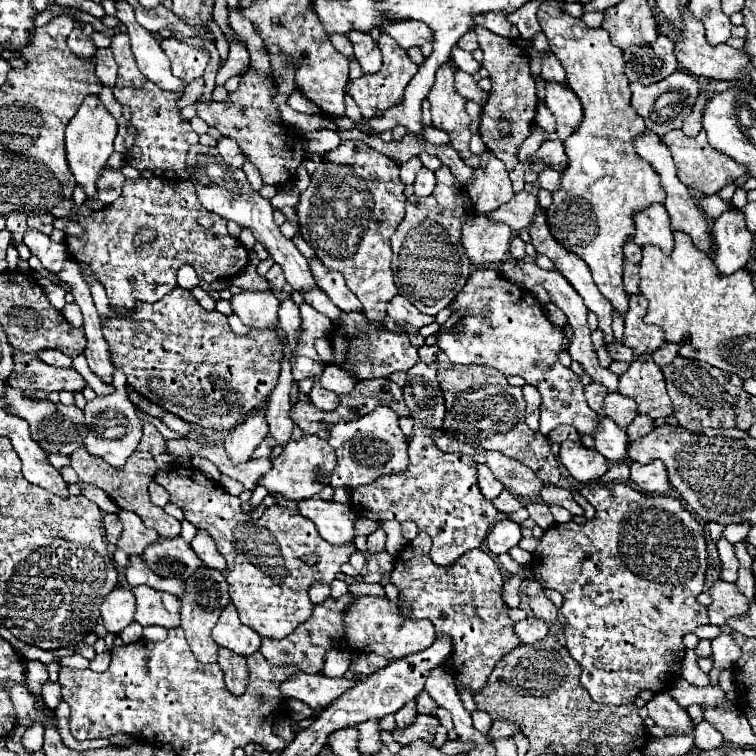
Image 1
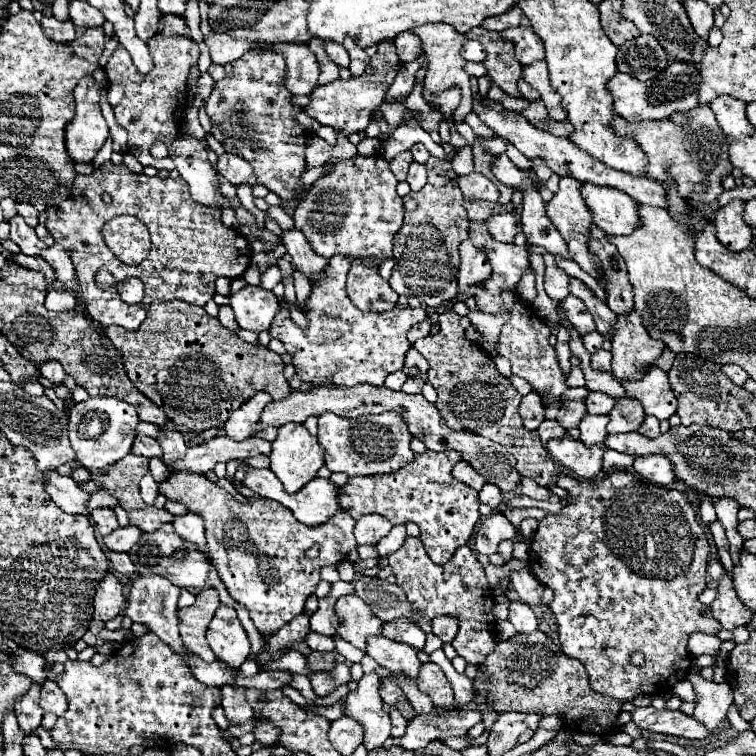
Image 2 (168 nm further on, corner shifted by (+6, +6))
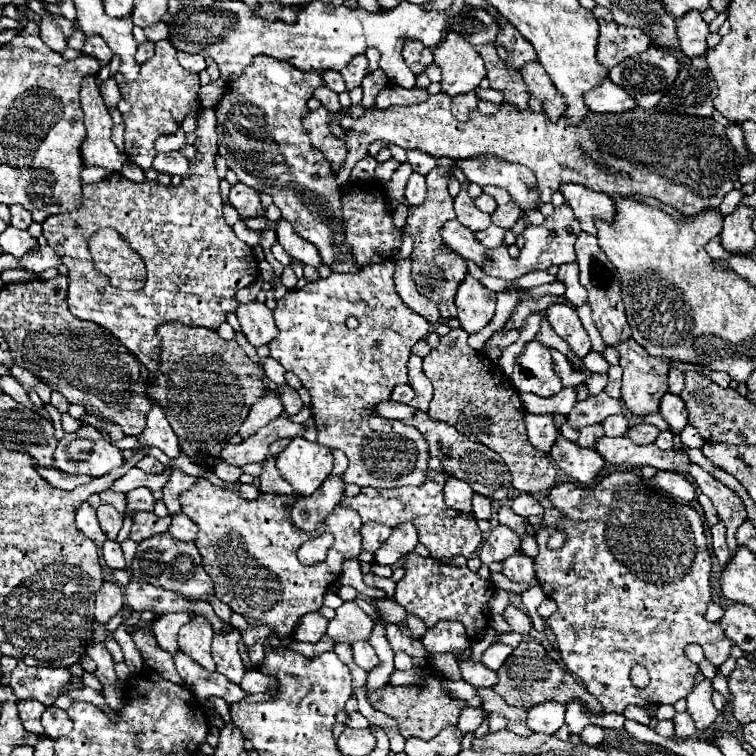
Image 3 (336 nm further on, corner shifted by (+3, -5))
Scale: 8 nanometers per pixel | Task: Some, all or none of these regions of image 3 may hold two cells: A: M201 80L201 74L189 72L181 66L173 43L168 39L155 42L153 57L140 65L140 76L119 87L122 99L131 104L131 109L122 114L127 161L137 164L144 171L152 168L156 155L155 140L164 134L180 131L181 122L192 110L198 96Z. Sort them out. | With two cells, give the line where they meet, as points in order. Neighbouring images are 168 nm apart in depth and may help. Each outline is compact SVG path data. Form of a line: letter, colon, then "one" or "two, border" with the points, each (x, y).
A: one

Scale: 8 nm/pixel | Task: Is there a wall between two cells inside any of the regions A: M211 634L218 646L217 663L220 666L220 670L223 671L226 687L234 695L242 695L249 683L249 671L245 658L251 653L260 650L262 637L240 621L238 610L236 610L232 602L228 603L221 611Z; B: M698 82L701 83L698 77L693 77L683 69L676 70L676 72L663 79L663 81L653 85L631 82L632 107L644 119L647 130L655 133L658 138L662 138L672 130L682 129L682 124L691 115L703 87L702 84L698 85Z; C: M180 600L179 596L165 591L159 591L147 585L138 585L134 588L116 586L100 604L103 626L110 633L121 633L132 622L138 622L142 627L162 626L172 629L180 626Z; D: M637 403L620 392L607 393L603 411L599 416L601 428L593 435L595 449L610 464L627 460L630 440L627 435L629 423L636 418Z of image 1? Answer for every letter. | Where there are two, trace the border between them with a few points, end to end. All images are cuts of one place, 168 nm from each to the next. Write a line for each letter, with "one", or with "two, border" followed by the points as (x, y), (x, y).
A: two, border (218, 646), (224, 646), (245, 657)
B: one
C: two, border (131, 589), (135, 599), (134, 621)
D: two, border (601, 415), (611, 418), (625, 431)

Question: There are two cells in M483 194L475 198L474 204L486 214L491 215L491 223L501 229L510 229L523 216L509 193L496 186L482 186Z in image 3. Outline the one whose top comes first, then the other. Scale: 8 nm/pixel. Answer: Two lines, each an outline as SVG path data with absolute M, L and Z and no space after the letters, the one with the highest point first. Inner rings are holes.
M482 186L483 193L494 198L497 201L497 208L491 215L491 223L501 229L510 229L523 216L517 204L514 204L509 193L496 186Z
M484 193L481 194L478 198L475 198L474 204L477 206L477 208L479 208L479 210L482 210L486 214L493 214L497 208L497 201Z

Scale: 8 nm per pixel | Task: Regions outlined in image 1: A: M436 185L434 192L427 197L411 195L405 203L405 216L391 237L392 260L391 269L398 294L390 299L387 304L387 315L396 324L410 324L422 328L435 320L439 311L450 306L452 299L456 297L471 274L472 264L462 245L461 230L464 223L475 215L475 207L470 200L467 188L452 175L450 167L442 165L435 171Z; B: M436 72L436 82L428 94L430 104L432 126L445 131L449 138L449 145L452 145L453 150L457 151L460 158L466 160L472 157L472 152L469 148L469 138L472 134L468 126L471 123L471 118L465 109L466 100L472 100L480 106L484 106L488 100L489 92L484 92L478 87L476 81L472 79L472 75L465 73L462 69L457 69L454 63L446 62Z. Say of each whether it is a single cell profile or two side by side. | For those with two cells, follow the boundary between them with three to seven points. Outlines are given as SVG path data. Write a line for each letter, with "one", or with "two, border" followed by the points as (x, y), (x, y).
A: two, border (398, 294), (405, 296), (422, 313), (434, 316)
B: two, border (456, 68), (453, 72), (453, 87), (460, 95), (467, 99)

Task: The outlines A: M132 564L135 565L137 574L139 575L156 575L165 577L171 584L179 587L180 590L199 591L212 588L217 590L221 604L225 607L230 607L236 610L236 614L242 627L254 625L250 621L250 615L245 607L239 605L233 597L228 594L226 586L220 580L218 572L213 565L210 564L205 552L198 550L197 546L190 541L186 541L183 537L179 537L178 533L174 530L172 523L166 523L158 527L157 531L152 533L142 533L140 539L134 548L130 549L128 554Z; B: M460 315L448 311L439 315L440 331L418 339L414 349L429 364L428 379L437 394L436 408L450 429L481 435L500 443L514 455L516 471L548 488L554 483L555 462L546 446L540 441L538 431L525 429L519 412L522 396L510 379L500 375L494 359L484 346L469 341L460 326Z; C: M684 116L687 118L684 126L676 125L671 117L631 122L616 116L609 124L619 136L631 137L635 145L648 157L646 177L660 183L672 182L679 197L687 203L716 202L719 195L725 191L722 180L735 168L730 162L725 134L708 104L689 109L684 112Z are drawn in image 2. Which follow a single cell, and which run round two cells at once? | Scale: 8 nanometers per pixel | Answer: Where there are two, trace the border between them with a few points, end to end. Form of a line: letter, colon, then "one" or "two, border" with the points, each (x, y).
A: one
B: one
C: one

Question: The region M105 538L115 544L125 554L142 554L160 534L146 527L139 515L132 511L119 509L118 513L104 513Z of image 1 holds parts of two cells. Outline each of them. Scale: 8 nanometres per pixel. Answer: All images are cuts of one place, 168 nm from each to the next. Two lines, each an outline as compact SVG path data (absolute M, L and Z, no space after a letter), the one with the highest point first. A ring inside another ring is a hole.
M124 509L118 510L118 518L122 523L123 530L120 539L115 543L125 554L142 554L151 543L160 538L160 534L150 527L146 527L139 515Z
M104 513L103 522L105 529L105 538L109 543L115 544L122 535L123 526L117 513Z

